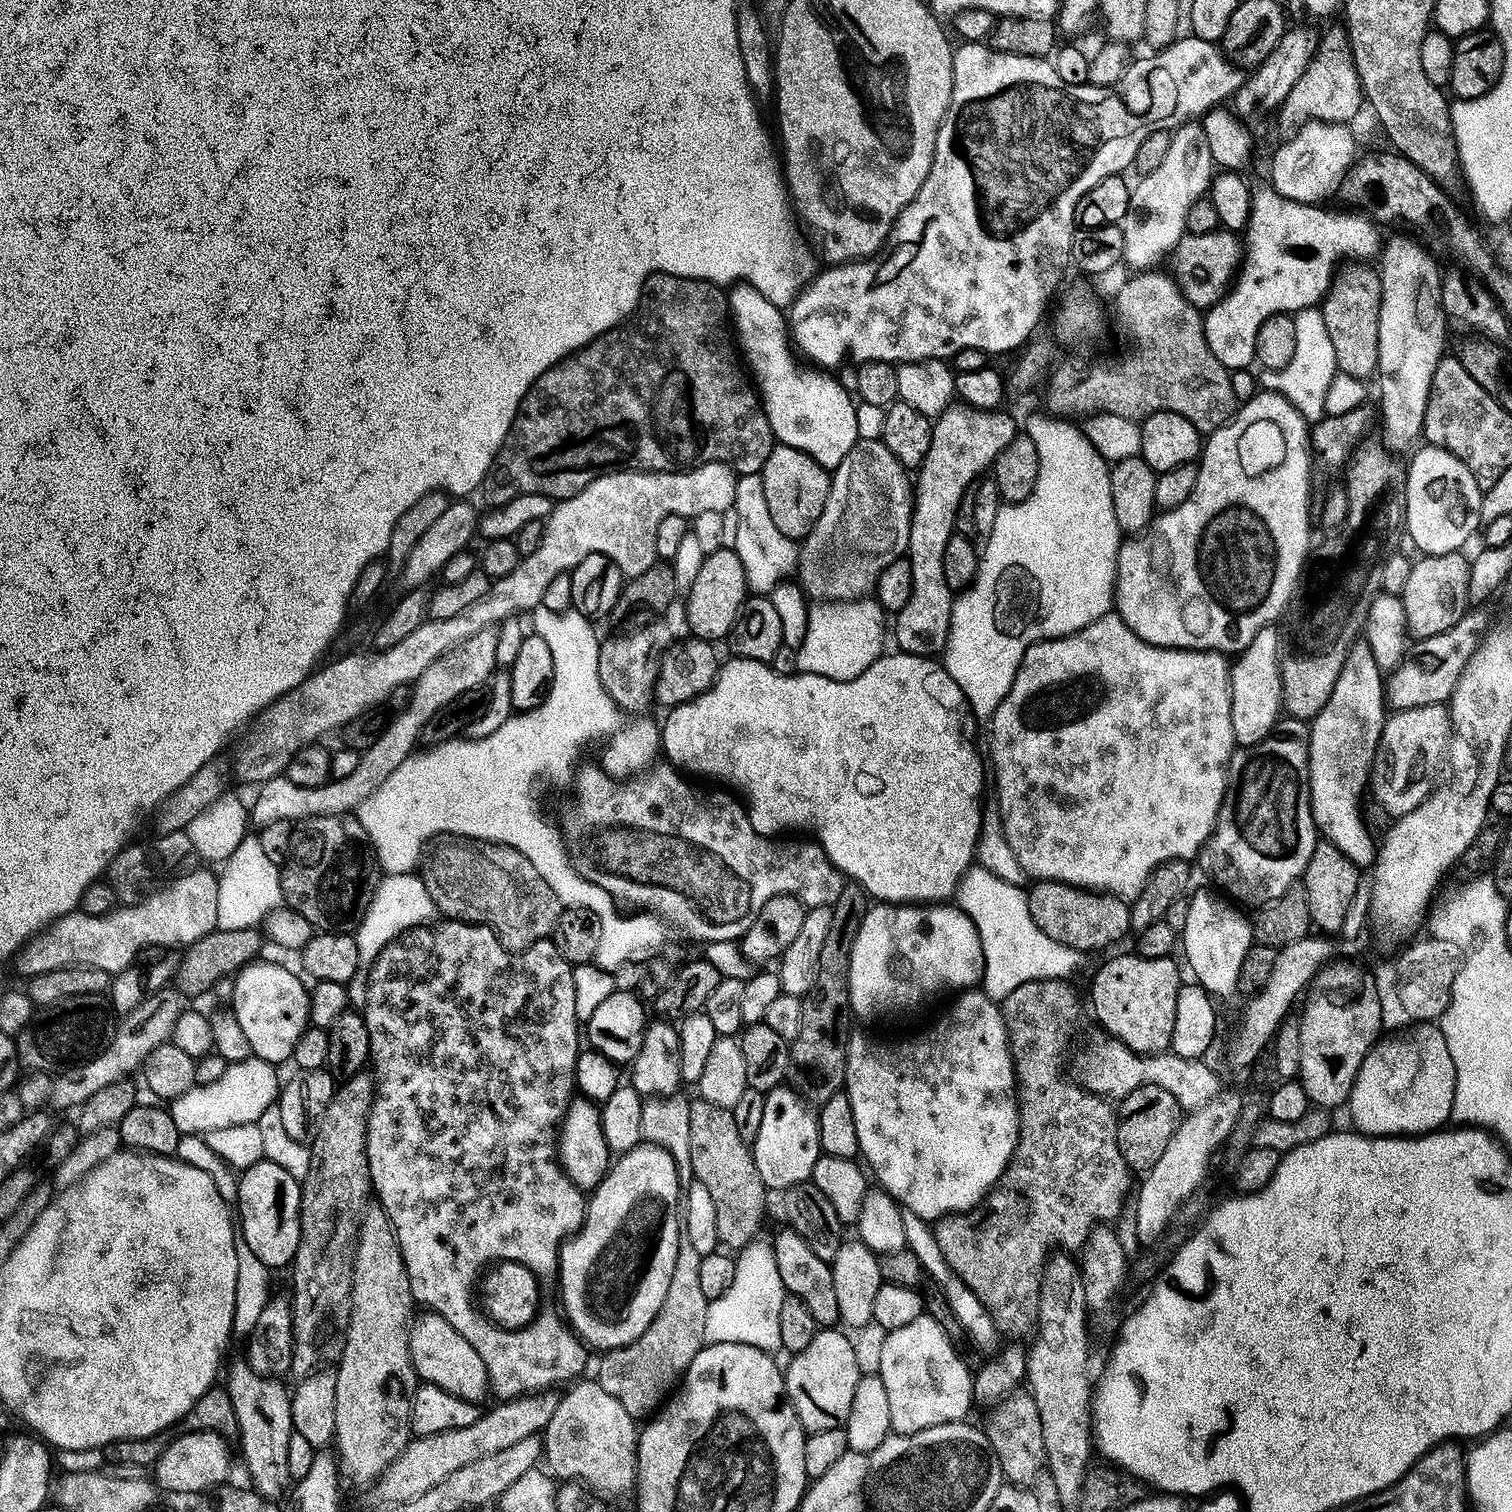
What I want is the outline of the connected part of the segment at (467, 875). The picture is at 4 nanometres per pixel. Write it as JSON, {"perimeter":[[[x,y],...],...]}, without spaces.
{"perimeter":[[[444,838],[440,842],[429,856],[427,853],[423,861],[422,879],[430,898],[441,913],[445,912],[445,917],[491,928],[499,936],[502,947],[514,953],[524,952],[534,946],[534,942],[549,939],[555,933],[562,911],[560,899],[554,890],[550,890],[550,882],[546,882],[546,878],[534,870],[534,862],[530,862],[526,854],[518,854],[518,850],[510,846],[489,840]]]}

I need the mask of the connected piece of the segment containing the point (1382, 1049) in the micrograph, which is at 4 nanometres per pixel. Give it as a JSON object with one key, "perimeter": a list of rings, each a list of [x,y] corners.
{"perimeter":[[[1420,1022],[1412,1027],[1401,1036],[1381,1039],[1366,1054],[1346,1101],[1346,1109],[1356,1123],[1355,1131],[1366,1136],[1422,1136],[1425,1132],[1439,1131],[1451,1119],[1456,1075],[1445,1036],[1432,1022]]]}

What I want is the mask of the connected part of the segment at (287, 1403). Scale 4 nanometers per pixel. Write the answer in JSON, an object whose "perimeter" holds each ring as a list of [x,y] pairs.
{"perimeter":[[[244,1358],[234,1361],[228,1368],[226,1391],[236,1415],[240,1448],[244,1451],[244,1464],[252,1479],[251,1487],[273,1502],[283,1501],[294,1484],[290,1466],[286,1466],[286,1446],[290,1446],[294,1431],[292,1397],[289,1389],[279,1383],[281,1381],[271,1375],[256,1373]]]}

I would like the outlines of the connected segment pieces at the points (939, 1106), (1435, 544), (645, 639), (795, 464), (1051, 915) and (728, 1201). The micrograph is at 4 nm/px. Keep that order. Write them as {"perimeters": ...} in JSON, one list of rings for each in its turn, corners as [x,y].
{"perimeters":[[[[964,990],[960,996],[921,1036],[904,1040],[901,1044],[891,1044],[888,1040],[875,1040],[864,1032],[853,1031],[848,1037],[846,1050],[846,1074],[843,1091],[850,1098],[850,1108],[854,1110],[854,1126],[858,1129],[858,1146],[863,1163],[876,1175],[875,1183],[896,1199],[904,1212],[918,1214],[918,1218],[935,1222],[941,1216],[951,1216],[953,1212],[968,1212],[979,1204],[991,1188],[1000,1182],[1010,1158],[1016,1149],[1016,1139],[1020,1133],[1020,1107],[1016,1101],[1016,1071],[1012,1055],[1008,1049],[1008,1035],[1004,1019],[997,1001],[988,997],[983,990]]],[[[1417,447],[1411,453],[1412,461],[1406,464],[1404,482],[1406,536],[1416,543],[1417,553],[1425,556],[1450,554],[1463,549],[1463,544],[1475,532],[1477,535],[1481,527],[1482,490],[1463,460],[1450,454],[1445,448],[1423,447]]],[[[656,618],[651,623],[633,627],[625,636],[605,639],[598,650],[598,678],[616,707],[625,713],[644,714],[648,707],[653,707],[660,660],[674,643],[671,626],[662,621]]],[[[777,443],[770,458],[766,458],[766,466],[758,475],[762,482],[762,494],[766,498],[766,510],[770,510],[774,526],[778,526],[779,532],[786,534],[786,538],[802,541],[810,534],[826,505],[832,480],[829,469],[814,462],[814,458],[802,450]]],[[[1036,880],[1027,889],[1027,894],[1030,918],[1034,918],[1038,930],[1054,938],[1054,942],[1062,942],[1062,946],[1091,954],[1095,948],[1108,948],[1111,944],[1118,943],[1130,932],[1129,901],[1123,900],[1121,896],[1113,896],[1107,890],[1078,888],[1060,880]]],[[[701,1098],[690,1103],[690,1162],[694,1180],[702,1182],[711,1193],[717,1218],[717,1238],[725,1249],[739,1250],[761,1235],[764,1207],[769,1193],[754,1166],[749,1141],[740,1133],[737,1113],[731,1108],[712,1105]]]]}

